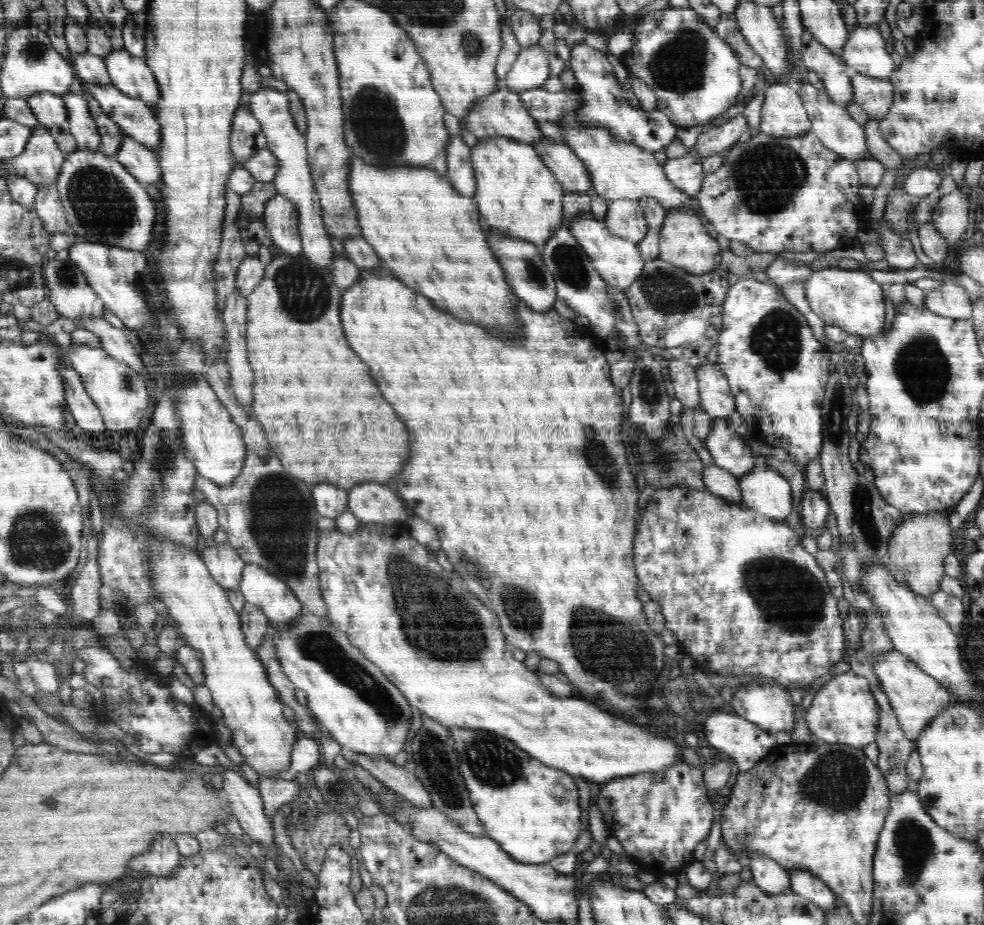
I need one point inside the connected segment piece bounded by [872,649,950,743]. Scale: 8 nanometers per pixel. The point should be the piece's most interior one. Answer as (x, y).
(917, 698)

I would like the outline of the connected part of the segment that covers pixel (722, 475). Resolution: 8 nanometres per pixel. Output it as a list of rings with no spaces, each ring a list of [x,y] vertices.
[[[711,465],[704,468],[702,479],[706,489],[727,502],[742,504],[741,490],[737,478],[728,470]]]

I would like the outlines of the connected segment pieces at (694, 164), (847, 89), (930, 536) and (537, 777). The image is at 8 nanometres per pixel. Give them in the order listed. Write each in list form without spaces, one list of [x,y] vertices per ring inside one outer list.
[[[688,152],[680,158],[668,159],[664,164],[666,178],[690,196],[700,192],[705,177],[701,157],[694,152]]]
[[[806,28],[803,30],[801,41],[801,53],[805,66],[818,74],[830,99],[845,108],[854,101],[848,67]]]
[[[944,511],[924,514],[903,513],[901,521],[892,529],[891,537],[888,539],[888,571],[896,581],[904,583],[917,595],[928,597],[940,590],[940,581],[945,575],[944,561],[951,553],[953,544],[953,534],[948,518],[949,515]]]
[[[450,727],[450,739],[458,754],[464,784],[469,792],[474,811],[482,821],[485,834],[495,840],[512,858],[518,862],[539,865],[548,863],[552,858],[566,854],[574,848],[582,826],[582,810],[578,798],[576,778],[568,772],[548,766],[520,749],[514,742],[486,730]]]

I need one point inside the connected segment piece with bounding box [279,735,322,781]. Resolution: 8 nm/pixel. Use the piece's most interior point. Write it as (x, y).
(306, 754)

